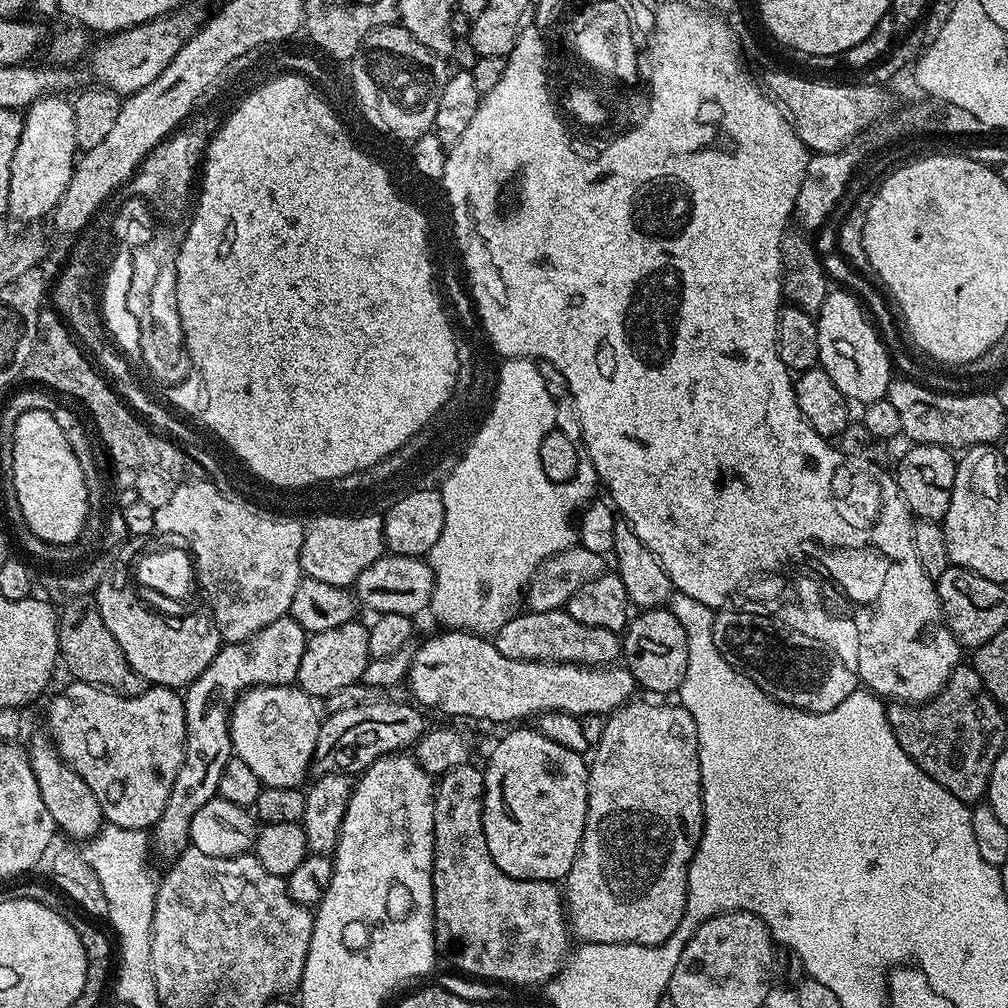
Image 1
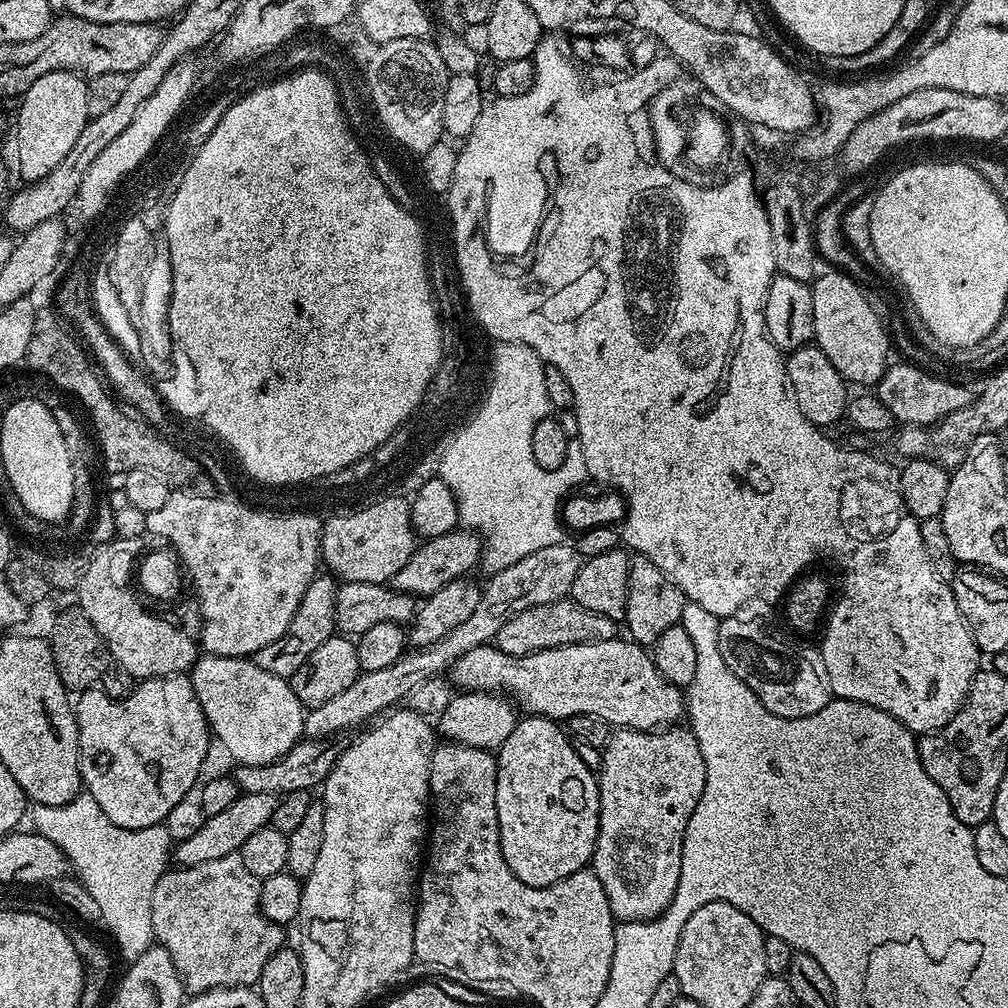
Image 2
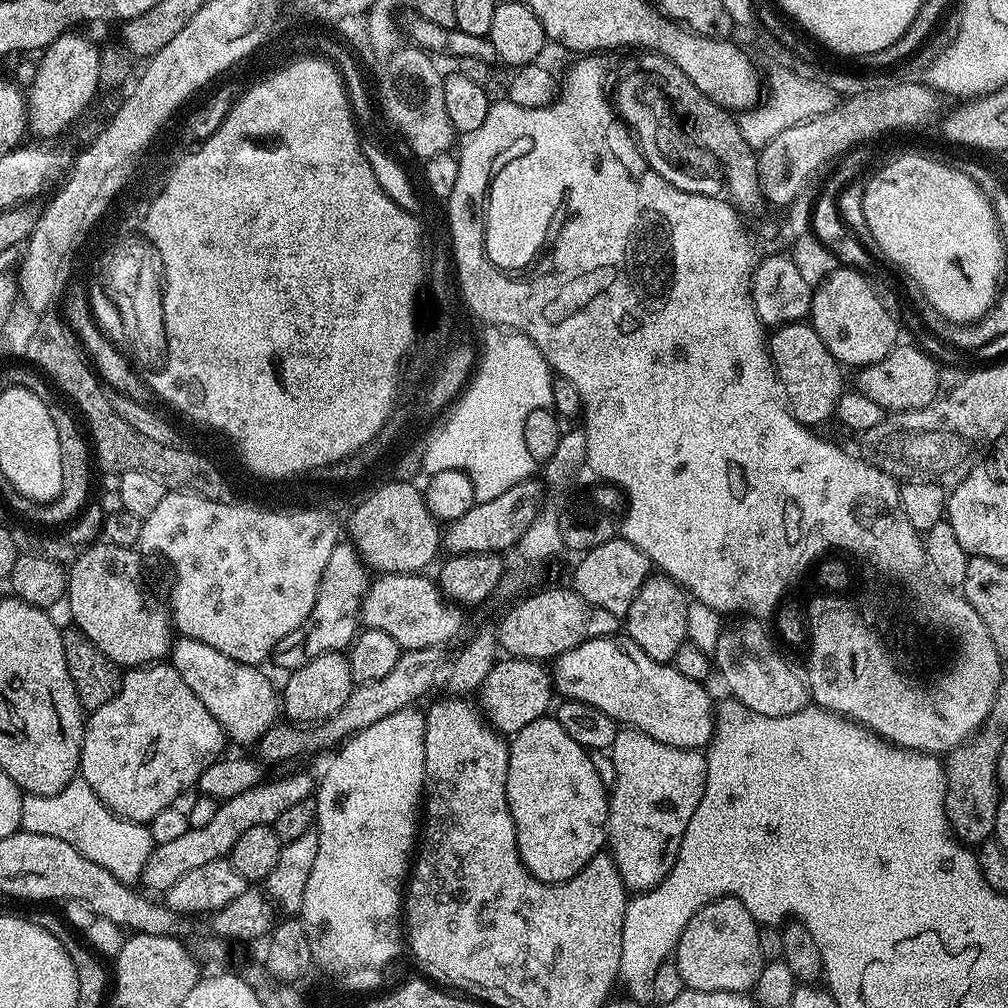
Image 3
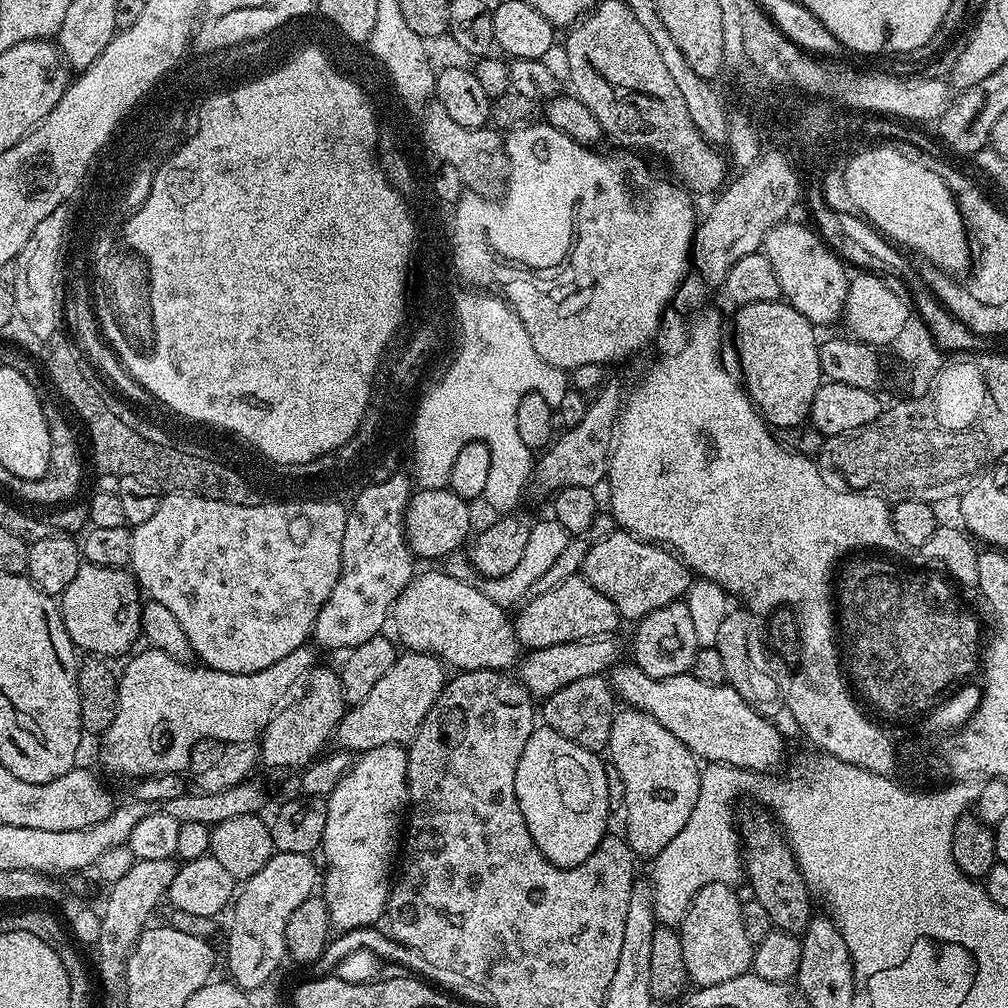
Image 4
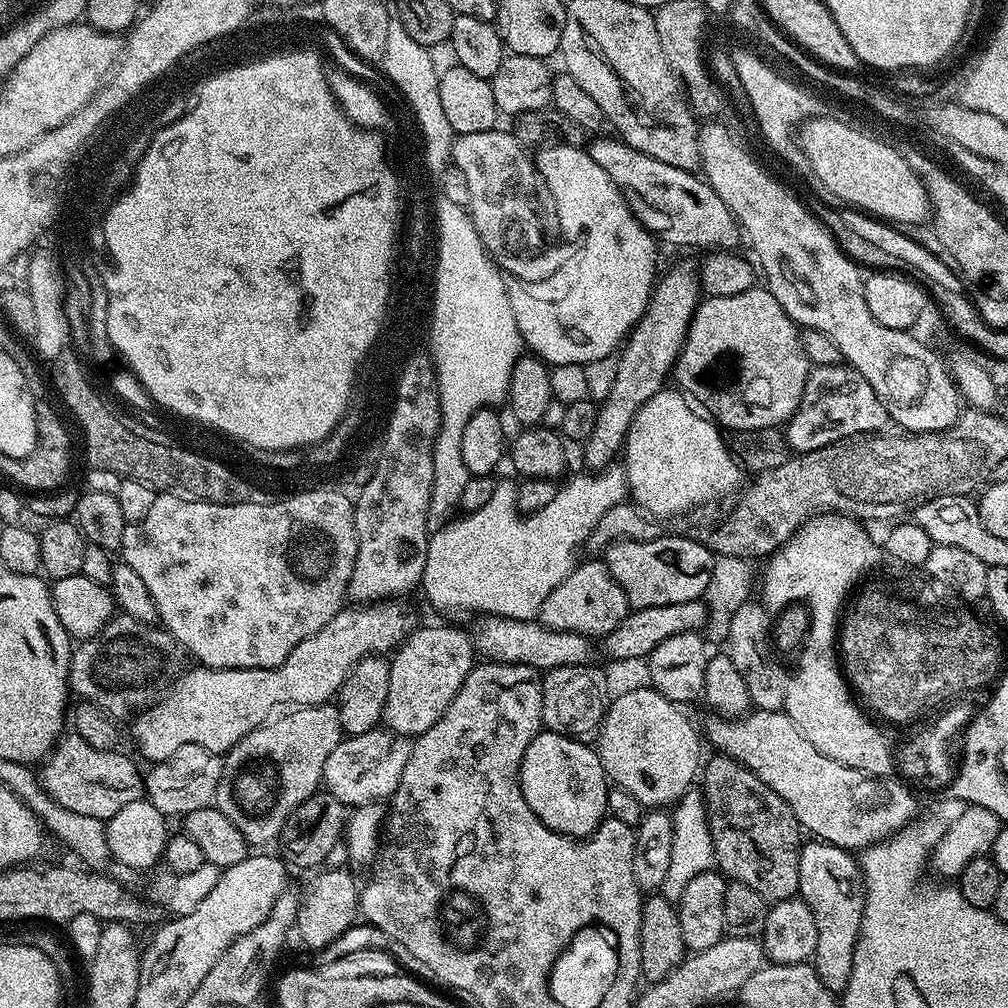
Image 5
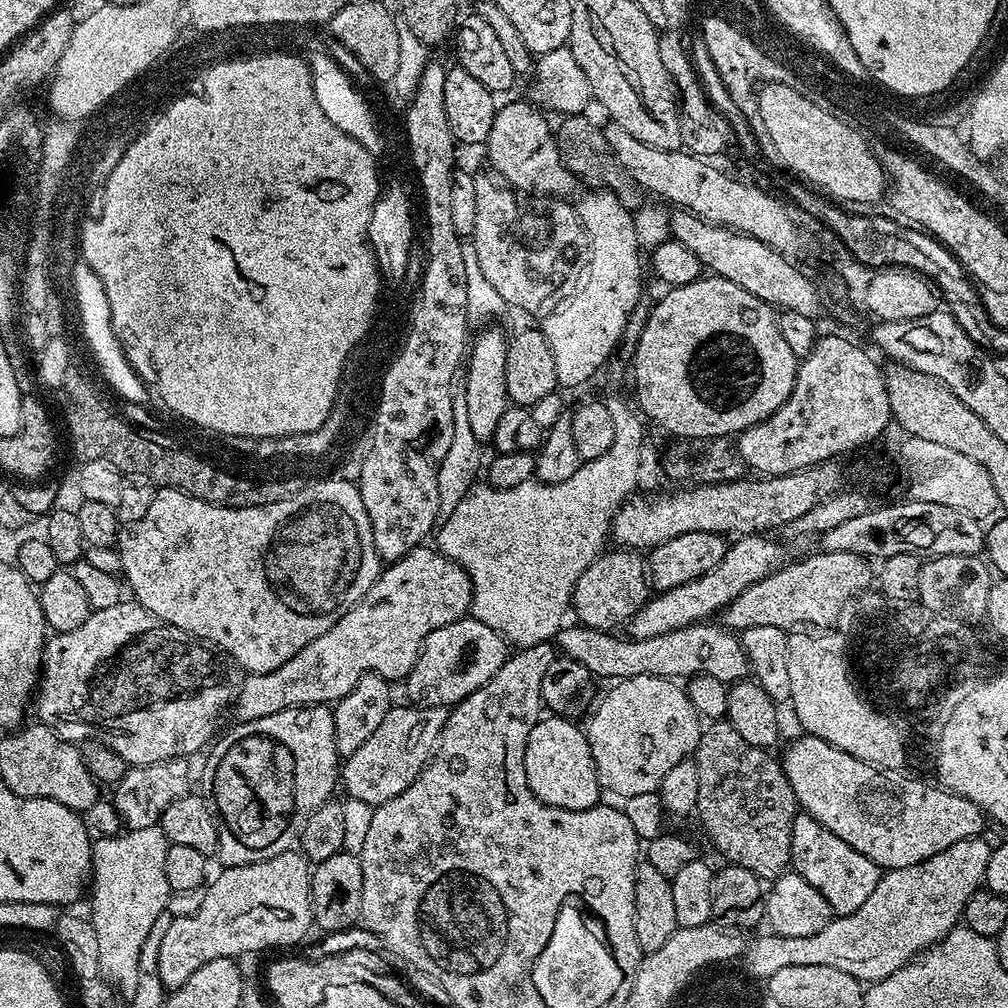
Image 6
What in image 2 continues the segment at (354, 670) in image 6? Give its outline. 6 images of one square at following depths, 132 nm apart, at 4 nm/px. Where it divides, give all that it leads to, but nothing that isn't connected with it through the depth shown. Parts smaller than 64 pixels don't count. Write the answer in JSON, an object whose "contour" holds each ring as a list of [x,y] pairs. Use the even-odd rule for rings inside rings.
{"contour":[[[184,674],[155,676],[139,681],[123,698],[113,698],[99,687],[90,688],[79,693],[74,707],[80,743],[80,778],[94,802],[102,806],[106,818],[110,818],[114,826],[130,830],[164,824],[170,810],[189,799],[188,791],[197,787],[208,756],[210,725],[191,679]]]}

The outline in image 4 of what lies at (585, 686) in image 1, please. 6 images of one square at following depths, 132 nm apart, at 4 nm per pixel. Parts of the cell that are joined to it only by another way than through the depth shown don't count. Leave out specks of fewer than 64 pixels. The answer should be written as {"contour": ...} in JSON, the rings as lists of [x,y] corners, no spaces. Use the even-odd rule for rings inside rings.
{"contour":[[[617,663],[610,672],[610,687],[617,697],[627,707],[636,708],[639,712],[645,712],[658,721],[659,725],[666,726],[682,746],[686,746],[701,761],[709,764],[729,764],[731,768],[749,768],[751,772],[771,773],[772,767],[784,756],[784,740],[780,737],[778,729],[772,725],[769,717],[749,706],[746,698],[738,694],[738,690],[728,687],[727,683],[718,686],[710,686],[706,682],[698,682],[691,674],[675,676],[674,678],[662,678],[652,680],[635,663]]]}

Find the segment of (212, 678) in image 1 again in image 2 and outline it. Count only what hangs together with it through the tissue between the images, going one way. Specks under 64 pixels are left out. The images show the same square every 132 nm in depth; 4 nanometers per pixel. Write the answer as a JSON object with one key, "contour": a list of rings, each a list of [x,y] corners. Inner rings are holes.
{"contour":[[[328,574],[317,575],[316,579],[310,582],[300,603],[300,609],[294,614],[286,634],[282,634],[282,638],[270,642],[270,646],[262,646],[262,650],[256,652],[254,659],[258,666],[262,666],[262,670],[275,676],[290,678],[298,670],[298,666],[302,666],[302,662],[306,662],[306,658],[310,658],[310,654],[314,654],[314,650],[322,646],[322,642],[333,636],[337,631],[335,607],[337,587],[337,581]]]}

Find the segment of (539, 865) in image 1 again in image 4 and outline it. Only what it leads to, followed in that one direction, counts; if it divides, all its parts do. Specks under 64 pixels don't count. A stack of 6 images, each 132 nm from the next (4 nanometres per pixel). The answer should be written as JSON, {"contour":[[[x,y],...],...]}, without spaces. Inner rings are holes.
{"contour":[[[547,726],[533,727],[530,738],[526,738],[526,746],[522,746],[522,758],[518,758],[518,770],[514,774],[518,806],[522,810],[522,818],[526,818],[526,830],[530,830],[530,838],[534,838],[534,846],[538,846],[554,866],[573,868],[586,862],[609,831],[605,761],[600,759],[597,753],[578,746],[578,742],[570,742],[570,738],[562,738],[558,730]]]}

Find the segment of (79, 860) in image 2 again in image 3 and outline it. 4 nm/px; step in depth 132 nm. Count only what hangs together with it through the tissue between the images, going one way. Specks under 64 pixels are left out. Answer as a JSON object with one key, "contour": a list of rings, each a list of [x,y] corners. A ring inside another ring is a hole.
{"contour":[[[77,778],[58,790],[58,794],[25,795],[23,799],[20,824],[23,831],[62,838],[62,842],[70,842],[74,850],[90,858],[90,862],[98,862],[98,866],[110,870],[110,874],[114,874],[114,878],[122,883],[139,881],[142,866],[146,866],[146,858],[150,858],[154,847],[150,828],[110,811],[100,801],[98,794],[90,790],[87,782]]]}

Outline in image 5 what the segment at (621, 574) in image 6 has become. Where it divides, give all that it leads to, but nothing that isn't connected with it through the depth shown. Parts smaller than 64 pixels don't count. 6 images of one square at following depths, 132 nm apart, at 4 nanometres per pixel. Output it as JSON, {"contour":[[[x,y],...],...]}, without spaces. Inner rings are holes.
{"contour":[[[592,558],[589,564],[577,563],[572,573],[566,577],[554,590],[550,590],[550,598],[542,602],[542,610],[538,617],[539,623],[549,628],[552,624],[560,624],[560,632],[577,632],[588,637],[592,632],[598,633],[600,638],[610,634],[622,618],[626,618],[630,605],[622,586],[614,582],[610,570],[599,559]]]}

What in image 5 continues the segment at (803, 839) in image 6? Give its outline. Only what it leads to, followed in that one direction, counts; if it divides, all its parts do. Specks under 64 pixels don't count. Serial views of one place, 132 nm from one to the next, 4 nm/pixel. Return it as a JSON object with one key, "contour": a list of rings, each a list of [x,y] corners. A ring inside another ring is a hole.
{"contour":[[[823,842],[805,843],[798,866],[799,899],[808,905],[818,926],[814,967],[833,994],[843,993],[852,973],[852,954],[862,935],[862,913],[866,907],[866,885],[857,857],[849,849]]]}

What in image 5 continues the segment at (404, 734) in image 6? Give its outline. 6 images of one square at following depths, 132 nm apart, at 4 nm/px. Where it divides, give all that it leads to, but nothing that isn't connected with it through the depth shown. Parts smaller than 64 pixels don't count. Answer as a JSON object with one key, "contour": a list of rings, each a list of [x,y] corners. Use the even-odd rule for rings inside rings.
{"contour":[[[375,731],[341,739],[334,750],[330,750],[330,758],[324,763],[323,791],[329,792],[338,802],[346,806],[375,804],[384,802],[395,792],[400,775],[404,769],[403,763],[384,764],[384,756],[376,752]]]}

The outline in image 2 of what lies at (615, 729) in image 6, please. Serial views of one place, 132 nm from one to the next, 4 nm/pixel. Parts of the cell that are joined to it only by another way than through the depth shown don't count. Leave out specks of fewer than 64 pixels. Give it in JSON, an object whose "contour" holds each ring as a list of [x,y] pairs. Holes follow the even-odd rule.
{"contour":[[[672,726],[667,730],[641,730],[638,728],[622,728],[613,731],[610,742],[602,749],[604,761],[598,773],[600,785],[600,825],[598,838],[594,846],[594,854],[590,861],[591,871],[596,873],[598,882],[602,882],[602,890],[606,890],[606,898],[610,902],[610,910],[617,921],[653,920],[664,913],[664,907],[674,898],[674,890],[678,886],[678,874],[682,866],[682,842],[686,834],[686,826],[690,822],[690,814],[694,814],[694,806],[698,806],[698,798],[702,798],[702,790],[706,786],[706,762],[702,758],[702,750],[698,746],[698,738],[687,727]]]}

